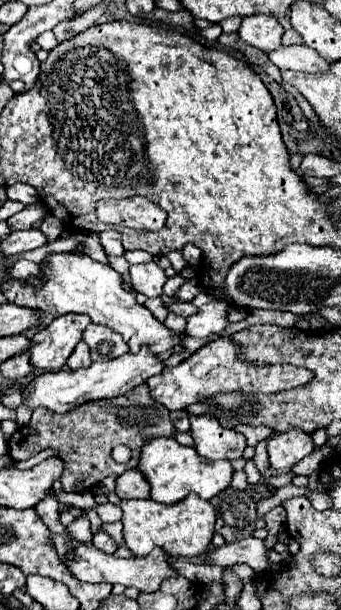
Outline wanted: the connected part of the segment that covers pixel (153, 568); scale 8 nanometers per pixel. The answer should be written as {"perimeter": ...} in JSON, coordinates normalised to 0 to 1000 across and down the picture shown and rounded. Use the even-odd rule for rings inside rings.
{"perimeter":[[[158,875],[152,892],[158,892],[158,898],[170,902],[170,911],[176,911],[176,915],[188,915],[188,908],[194,908],[199,898],[217,898],[223,915],[217,915],[217,921],[194,921],[194,928],[211,934],[211,941],[217,941],[229,951],[258,954],[258,957],[323,954],[323,957],[393,961],[393,964],[405,964],[411,970],[457,970],[463,961],[469,961],[487,948],[522,944],[522,938],[510,934],[510,928],[493,921],[504,911],[493,911],[487,902],[446,902],[446,908],[434,908],[434,911],[422,911],[422,915],[387,911],[387,915],[364,918],[364,915],[334,915],[334,911],[323,911],[323,908],[305,908],[305,905],[282,902],[276,895],[246,895],[246,892],[235,892],[235,889],[223,889],[223,885],[199,889],[188,879],[170,879],[170,875]]]}

